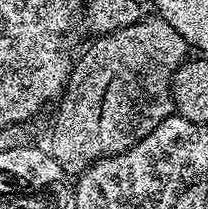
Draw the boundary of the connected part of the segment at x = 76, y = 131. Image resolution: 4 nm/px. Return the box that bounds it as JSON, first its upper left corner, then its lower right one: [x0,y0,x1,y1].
[51,16,191,176]

